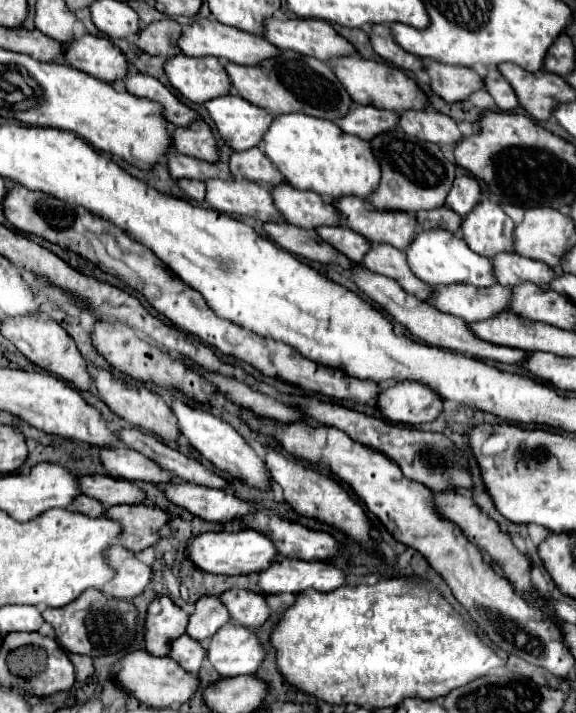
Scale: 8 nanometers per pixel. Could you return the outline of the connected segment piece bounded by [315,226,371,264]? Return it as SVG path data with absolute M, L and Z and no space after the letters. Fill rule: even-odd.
M319 226L315 230L321 236L321 240L329 242L337 252L347 256L355 264L359 264L363 254L371 248L371 244L361 234L357 234L345 226Z

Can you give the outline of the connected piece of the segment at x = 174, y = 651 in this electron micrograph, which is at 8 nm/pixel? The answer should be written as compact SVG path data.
M183 634L181 638L177 638L173 642L169 658L173 658L181 668L195 674L195 672L201 670L201 664L207 658L207 648L201 642L197 642L197 640L189 638L187 634Z

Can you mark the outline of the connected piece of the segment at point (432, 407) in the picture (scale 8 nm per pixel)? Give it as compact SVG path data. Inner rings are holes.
M397 382L393 388L383 390L377 398L377 406L391 422L425 424L439 418L443 412L443 400L435 390L421 382Z

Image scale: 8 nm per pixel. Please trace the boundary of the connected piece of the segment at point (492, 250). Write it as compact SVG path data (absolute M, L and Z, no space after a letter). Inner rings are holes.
M479 202L461 222L461 236L473 252L493 256L513 250L513 220L497 202Z

